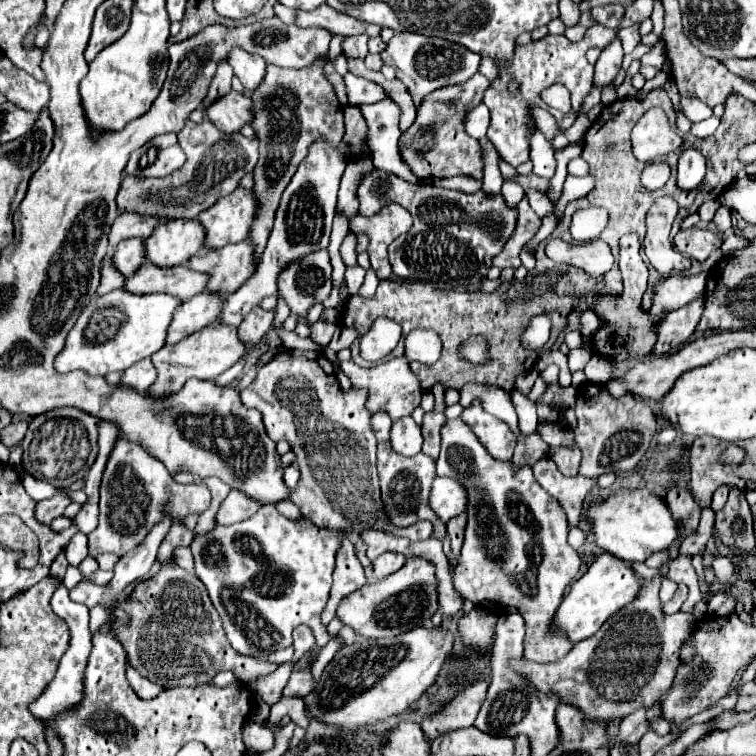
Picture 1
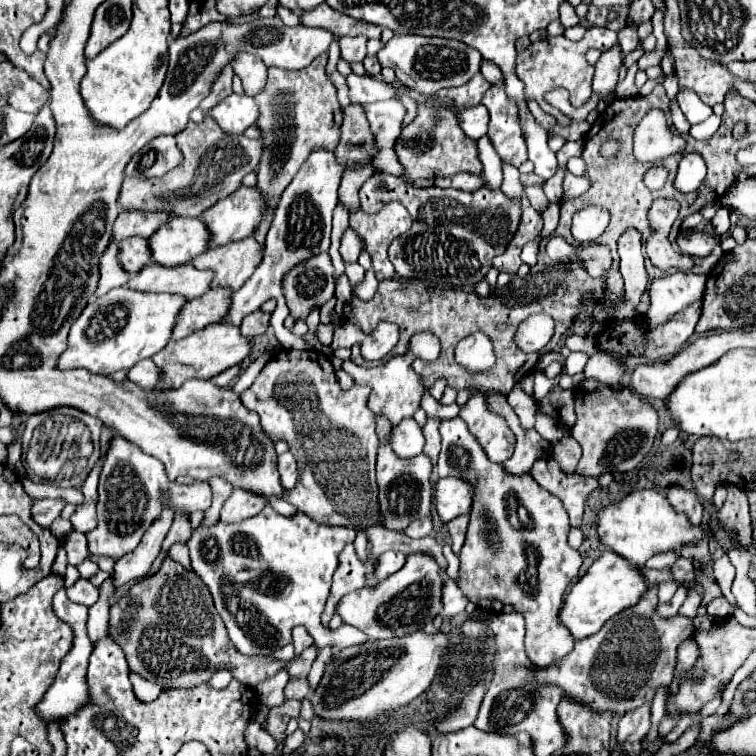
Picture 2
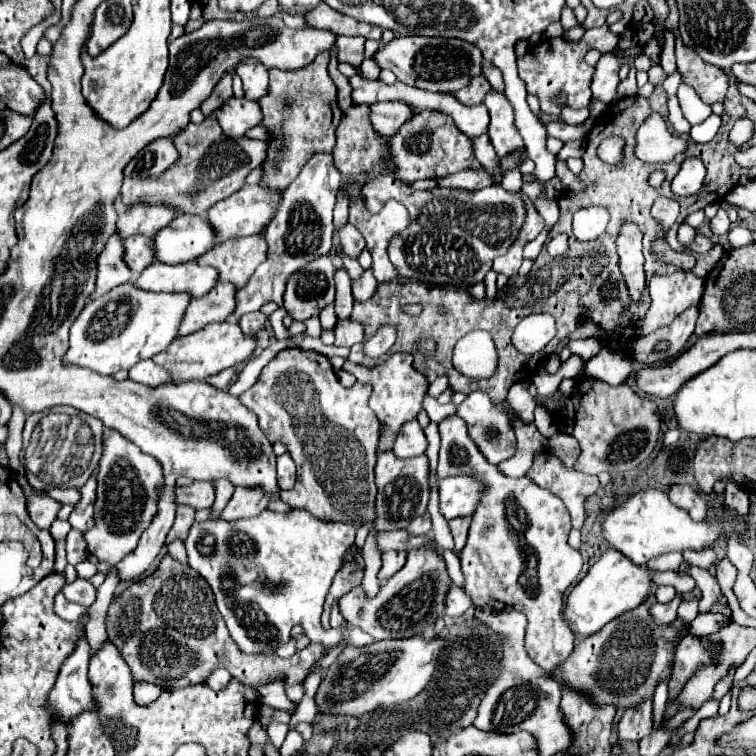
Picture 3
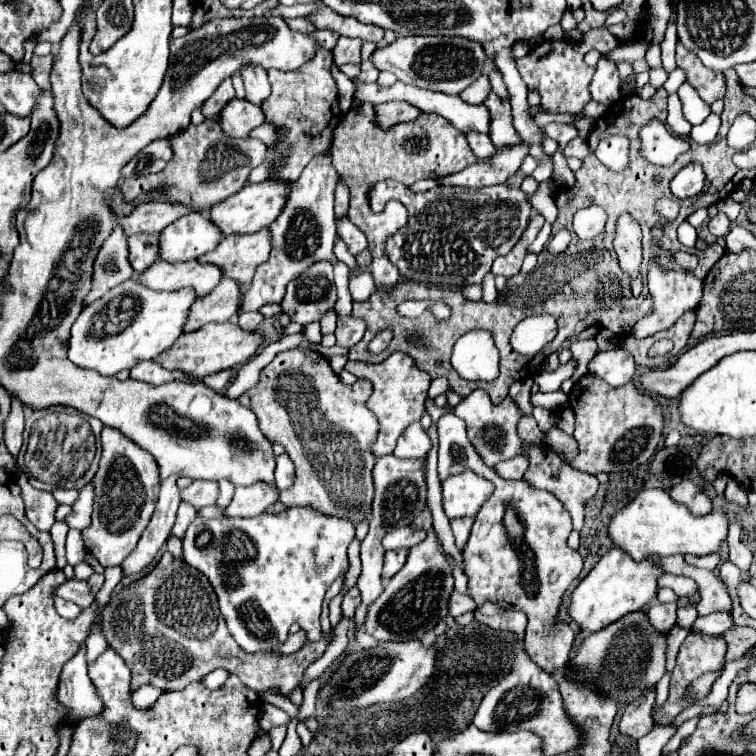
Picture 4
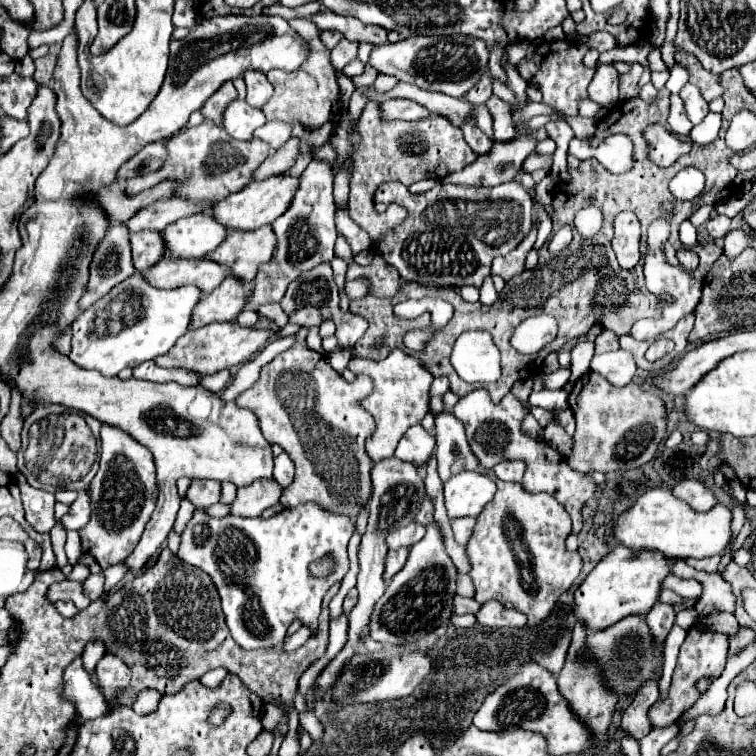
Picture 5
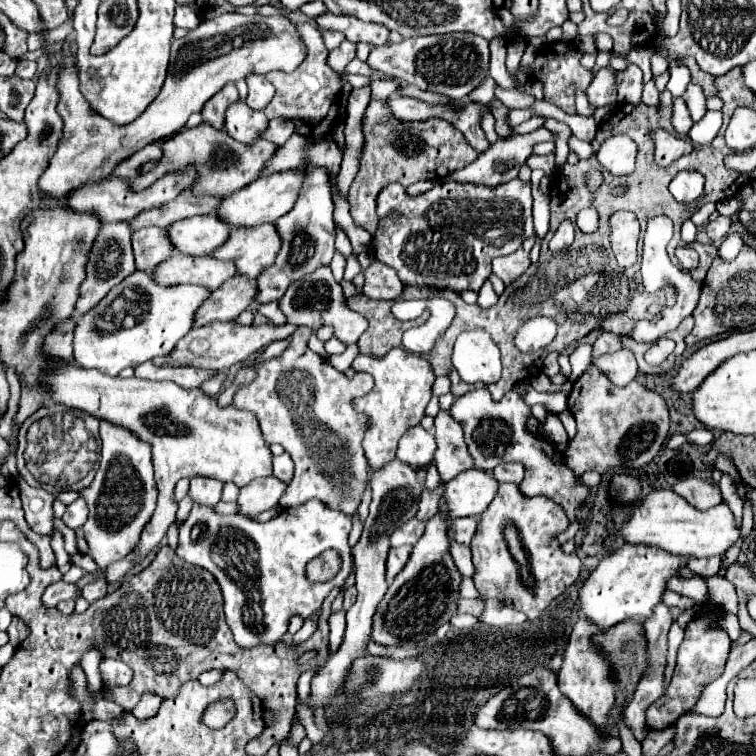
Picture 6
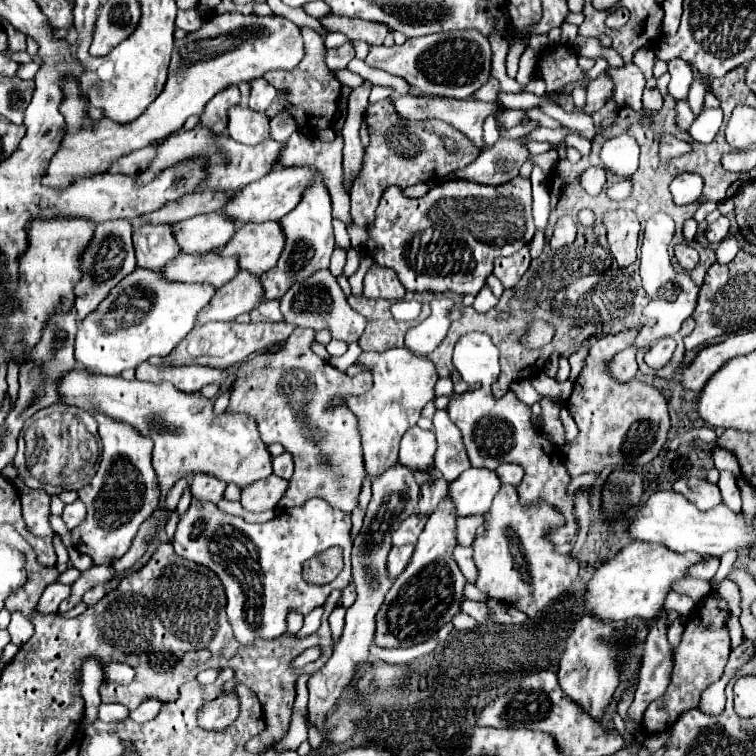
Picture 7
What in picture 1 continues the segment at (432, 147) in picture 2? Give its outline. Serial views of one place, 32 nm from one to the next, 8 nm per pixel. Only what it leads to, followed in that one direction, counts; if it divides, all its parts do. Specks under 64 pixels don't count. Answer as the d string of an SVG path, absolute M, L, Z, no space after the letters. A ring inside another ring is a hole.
M474 74L462 86L446 86L442 90L434 90L424 98L418 108L418 116L414 124L402 132L400 138L400 156L402 162L408 164L416 178L448 178L456 174L470 174L474 178L482 178L482 158L478 140L470 138L464 130L460 130L460 122L464 120L464 112L472 110L482 102L482 96L490 82L482 78L482 74Z

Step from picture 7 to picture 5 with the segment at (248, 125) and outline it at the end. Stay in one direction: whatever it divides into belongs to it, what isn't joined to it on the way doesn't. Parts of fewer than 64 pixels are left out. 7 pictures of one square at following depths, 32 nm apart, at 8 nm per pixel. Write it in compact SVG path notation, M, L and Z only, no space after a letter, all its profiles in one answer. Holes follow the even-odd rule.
M234 100L224 112L224 130L236 138L250 142L254 138L254 130L266 124L266 116L262 110L248 106L244 100Z

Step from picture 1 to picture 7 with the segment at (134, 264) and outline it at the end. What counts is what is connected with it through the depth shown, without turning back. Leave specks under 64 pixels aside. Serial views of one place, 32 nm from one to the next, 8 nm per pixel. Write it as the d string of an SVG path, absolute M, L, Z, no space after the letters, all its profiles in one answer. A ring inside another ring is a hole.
M150 222L134 228L134 250L138 266L150 270L162 270L182 252L178 242L174 240L172 224Z

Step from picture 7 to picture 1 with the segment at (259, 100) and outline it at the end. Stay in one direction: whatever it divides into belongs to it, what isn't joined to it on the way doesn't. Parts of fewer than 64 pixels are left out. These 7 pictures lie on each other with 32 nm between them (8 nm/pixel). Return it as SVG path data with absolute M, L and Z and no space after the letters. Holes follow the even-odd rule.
M232 50L228 64L234 68L234 74L244 84L246 94L252 96L258 90L258 86L262 84L264 74L266 74L266 64L262 62L262 58L248 54L244 50Z

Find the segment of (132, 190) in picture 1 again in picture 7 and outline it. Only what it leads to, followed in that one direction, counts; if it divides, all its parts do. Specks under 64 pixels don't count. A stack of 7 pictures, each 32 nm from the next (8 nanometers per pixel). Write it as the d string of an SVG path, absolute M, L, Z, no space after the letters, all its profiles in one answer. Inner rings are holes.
M196 126L190 132L172 134L170 138L156 144L156 156L152 164L142 172L142 178L138 182L150 182L150 178L154 178L154 174L158 174L162 166L170 166L170 162L180 162L180 158L206 156L206 160L210 162L210 182L206 182L206 188L240 190L246 184L256 182L264 178L266 174L270 174L276 168L284 148L286 148L286 142L276 142L276 140L266 140L266 142L260 142L258 146L246 146L246 144L234 142L230 136L214 136L210 134L210 130Z

